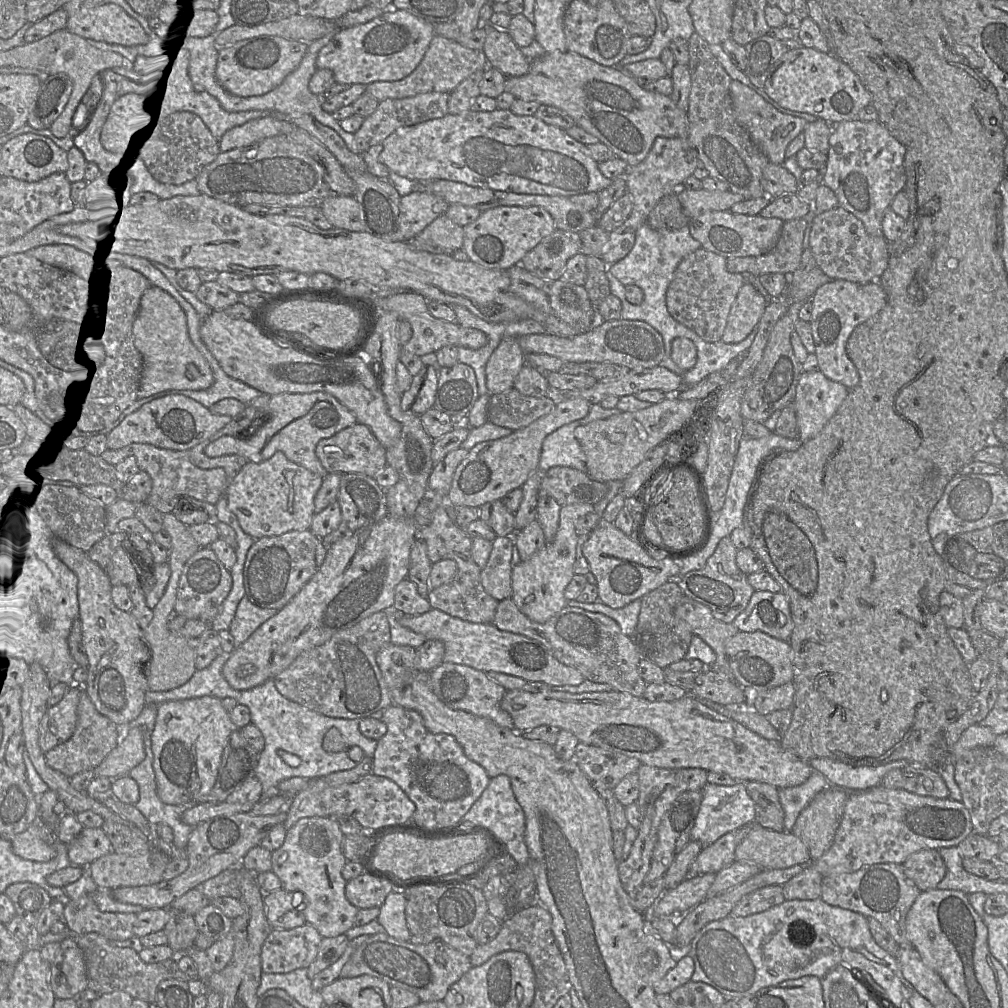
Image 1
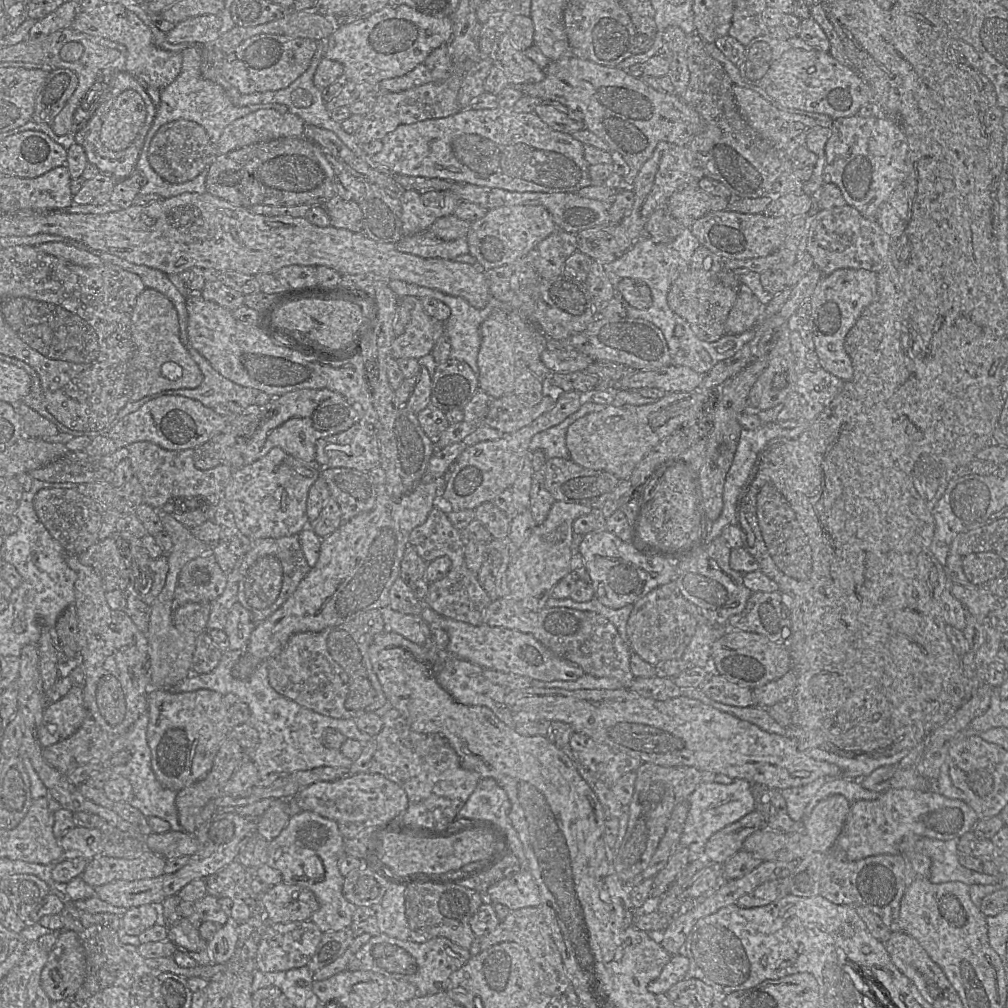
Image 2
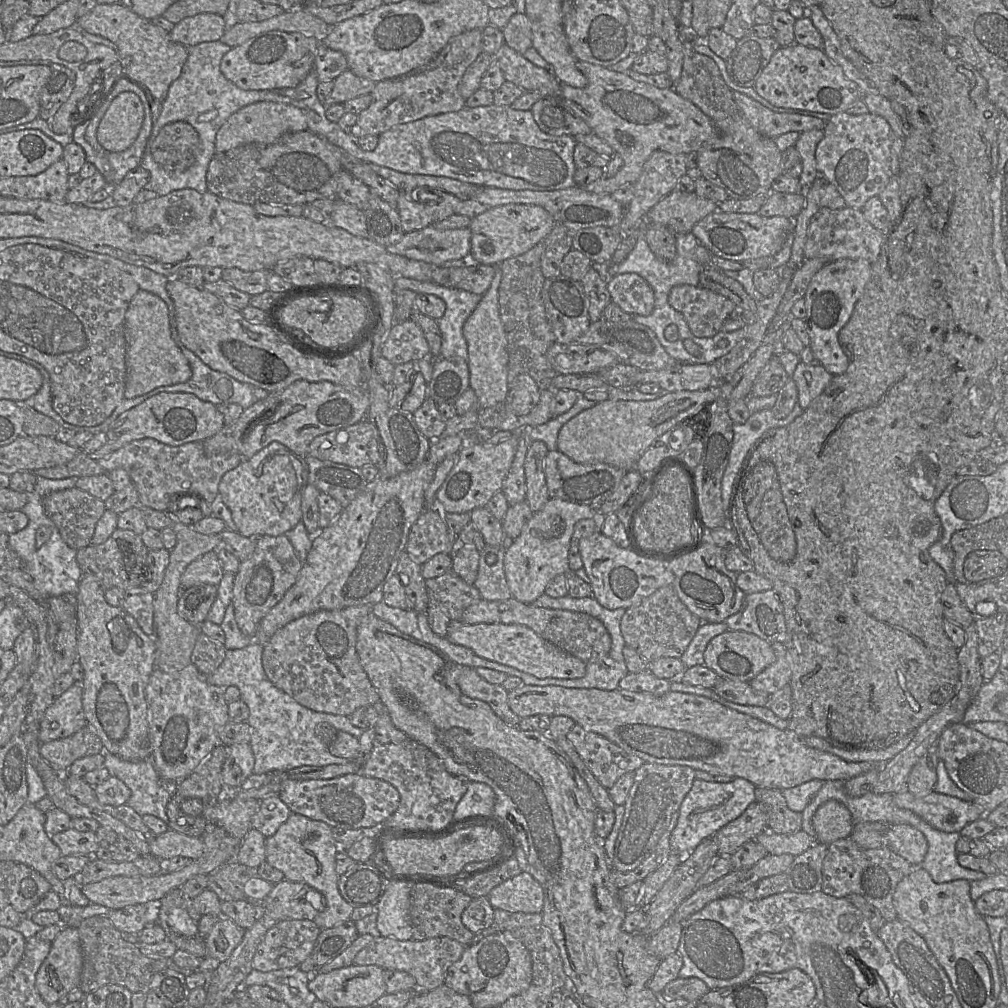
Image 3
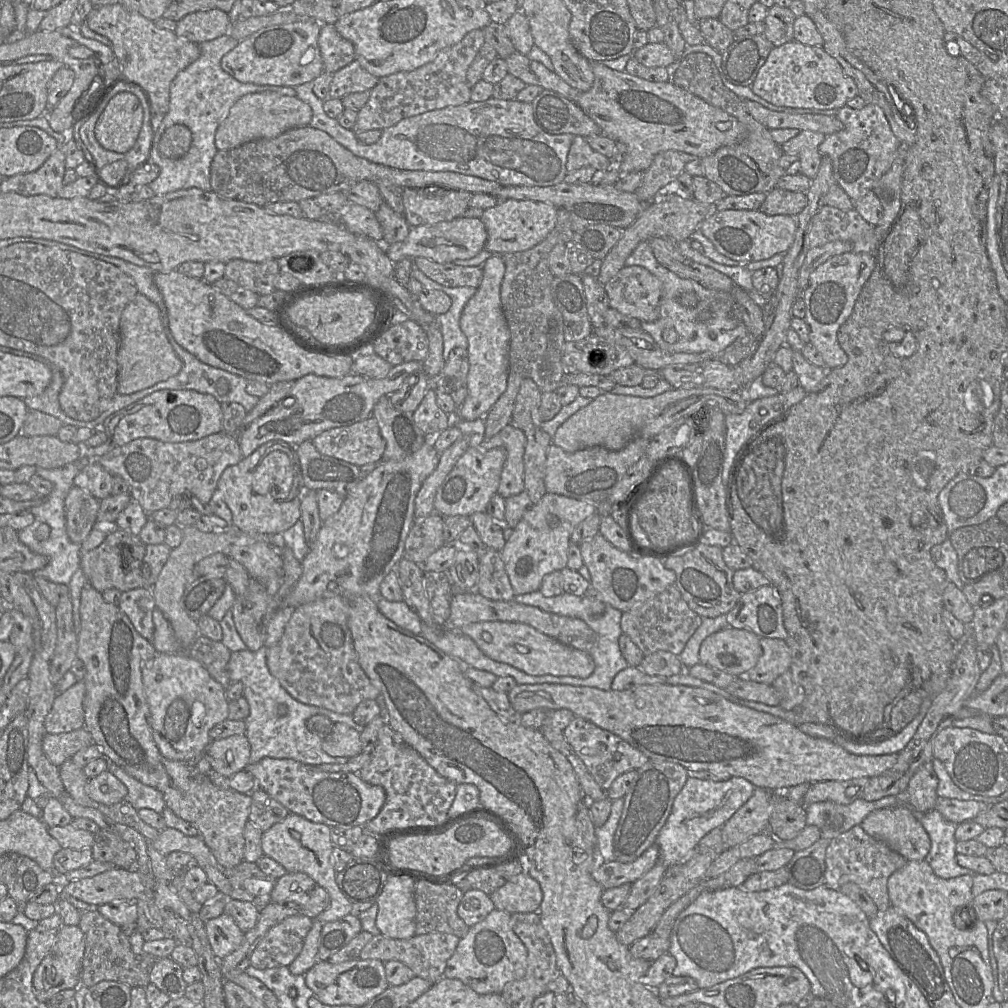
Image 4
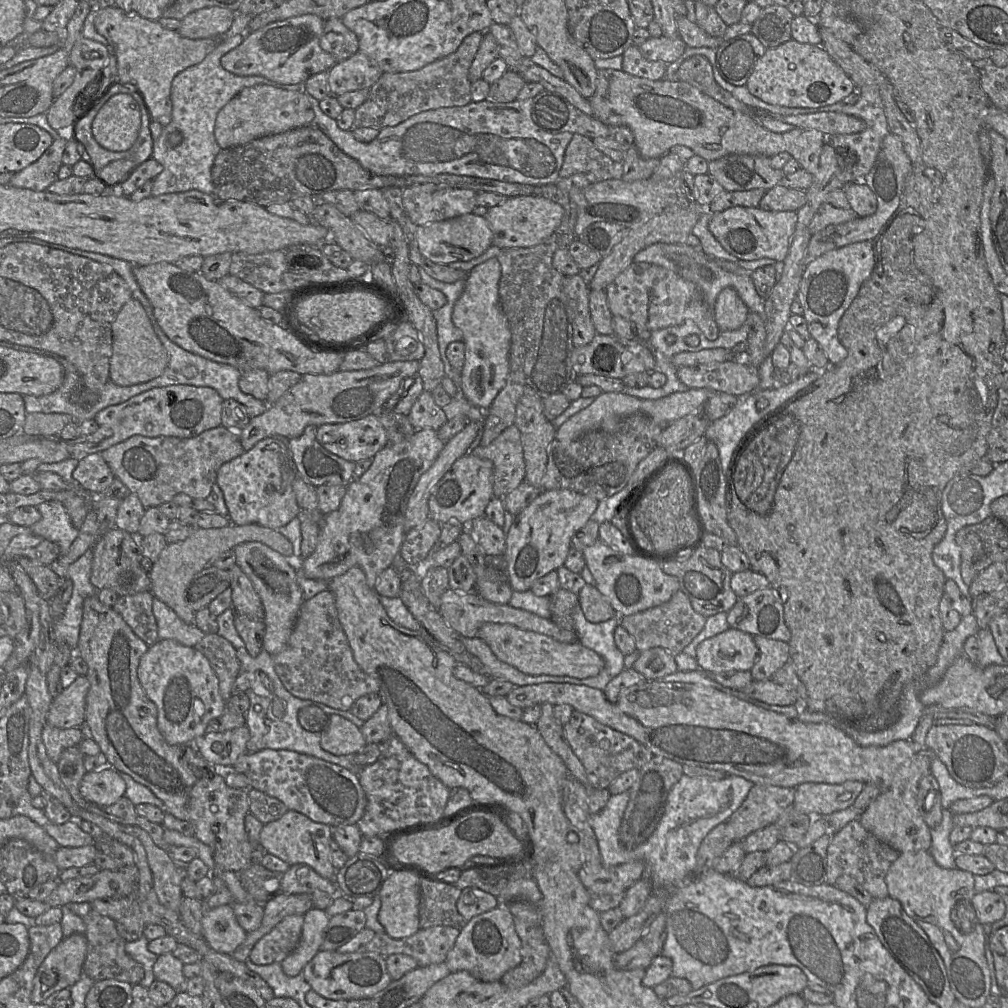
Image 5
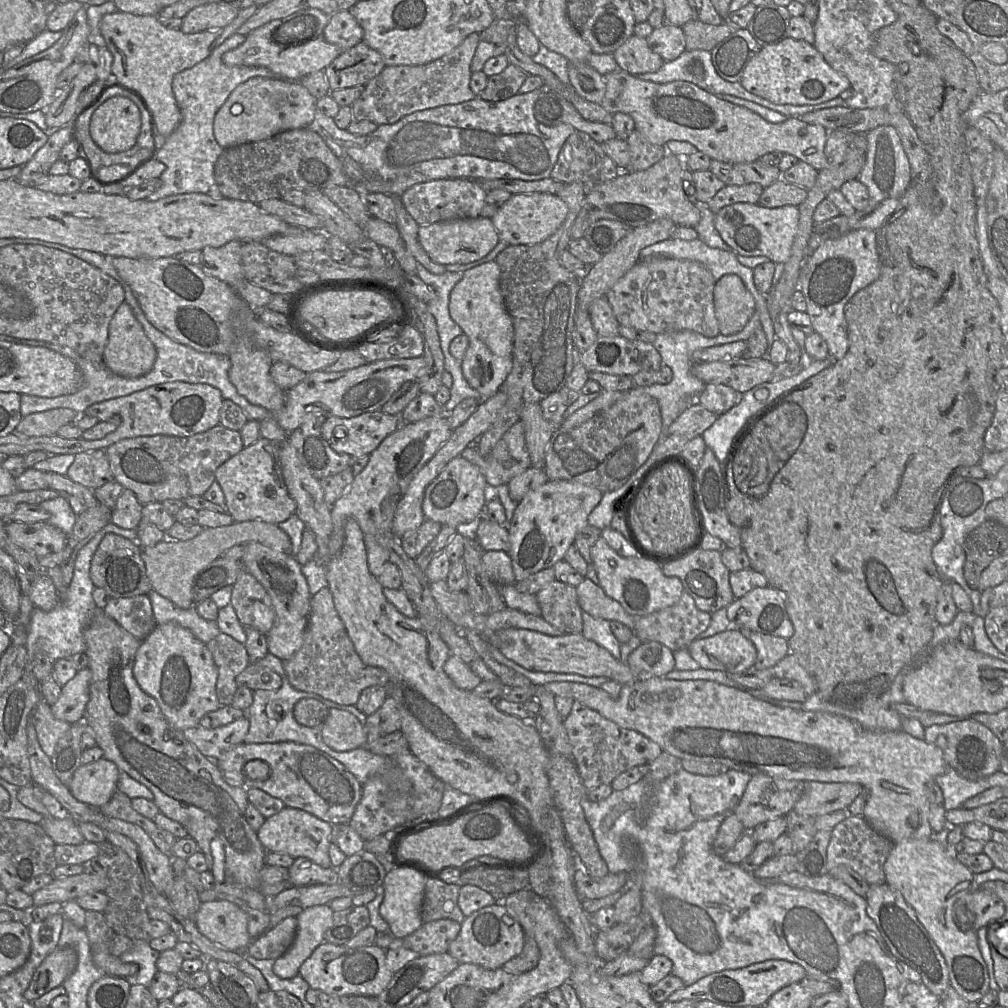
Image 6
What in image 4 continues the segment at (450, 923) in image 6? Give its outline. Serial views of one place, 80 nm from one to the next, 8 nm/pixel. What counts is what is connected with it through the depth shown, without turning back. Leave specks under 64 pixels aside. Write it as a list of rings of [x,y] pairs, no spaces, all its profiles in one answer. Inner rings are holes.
[[[428,933],[414,935],[408,939],[392,939],[382,935],[373,936],[360,952],[360,959],[376,959],[382,962],[396,960],[408,966],[415,976],[435,984],[444,977],[448,959],[453,955],[460,941],[455,935],[446,933]]]

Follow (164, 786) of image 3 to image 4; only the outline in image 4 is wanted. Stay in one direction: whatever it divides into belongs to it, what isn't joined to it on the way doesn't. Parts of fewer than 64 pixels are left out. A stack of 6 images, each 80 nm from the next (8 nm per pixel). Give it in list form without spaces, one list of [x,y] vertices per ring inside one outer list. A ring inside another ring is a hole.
[[[109,762],[108,770],[128,789],[125,799],[136,809],[152,809],[162,814],[166,808],[162,792],[145,785],[125,772],[121,767]]]

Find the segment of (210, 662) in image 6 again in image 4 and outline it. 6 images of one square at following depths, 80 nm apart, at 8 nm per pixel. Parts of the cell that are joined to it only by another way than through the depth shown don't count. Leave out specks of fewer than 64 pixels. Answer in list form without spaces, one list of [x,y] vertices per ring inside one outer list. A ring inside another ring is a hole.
[[[157,653],[143,664],[142,683],[160,753],[169,760],[195,763],[211,742],[210,730],[228,718],[226,689],[188,653]]]

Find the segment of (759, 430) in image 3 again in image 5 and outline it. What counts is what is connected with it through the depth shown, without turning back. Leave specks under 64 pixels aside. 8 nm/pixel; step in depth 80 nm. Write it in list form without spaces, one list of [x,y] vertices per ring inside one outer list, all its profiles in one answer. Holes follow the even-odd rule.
[[[812,369],[809,372],[803,373],[798,379],[789,384],[778,385],[774,388],[765,390],[758,388],[743,398],[740,398],[741,400],[739,403],[723,417],[710,422],[705,432],[705,437],[707,438],[707,442],[712,441],[717,445],[725,477],[727,477],[732,456],[742,439],[745,439],[759,423],[769,417],[773,417],[773,412],[781,408],[786,402],[788,403],[788,400],[800,390],[813,383],[821,372],[822,371]]]

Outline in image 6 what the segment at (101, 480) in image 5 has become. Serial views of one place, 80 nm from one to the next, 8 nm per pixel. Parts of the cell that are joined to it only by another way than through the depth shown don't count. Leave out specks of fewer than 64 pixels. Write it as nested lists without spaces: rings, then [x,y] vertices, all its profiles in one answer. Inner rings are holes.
[[[104,449],[75,454],[75,460],[69,467],[67,476],[93,490],[114,480],[110,462]]]

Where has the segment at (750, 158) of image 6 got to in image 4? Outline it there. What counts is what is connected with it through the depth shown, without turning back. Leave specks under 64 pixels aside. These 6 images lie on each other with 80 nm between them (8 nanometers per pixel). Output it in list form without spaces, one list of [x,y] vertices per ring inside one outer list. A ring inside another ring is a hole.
[[[590,61],[594,83],[587,92],[578,91],[576,104],[602,129],[602,134],[627,147],[619,166],[596,171],[591,184],[614,185],[625,175],[644,172],[654,157],[674,150],[703,158],[721,147],[735,145],[747,136],[747,128],[735,117],[712,106],[671,81],[651,82]],[[800,131],[780,147],[784,153],[799,157],[800,173],[812,180],[820,167],[822,155],[819,152],[819,145],[825,137],[823,133],[819,132]]]

